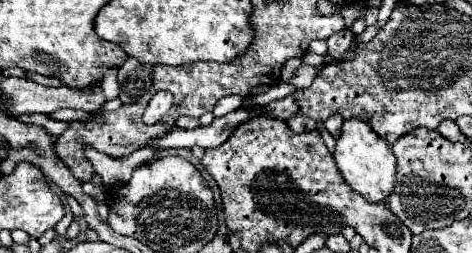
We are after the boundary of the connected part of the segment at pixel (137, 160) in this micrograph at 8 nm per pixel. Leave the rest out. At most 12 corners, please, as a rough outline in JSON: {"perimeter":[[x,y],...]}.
{"perimeter":[[83,144],[87,160],[109,186],[129,180],[133,168],[155,158],[155,150],[135,150],[111,158]]}

